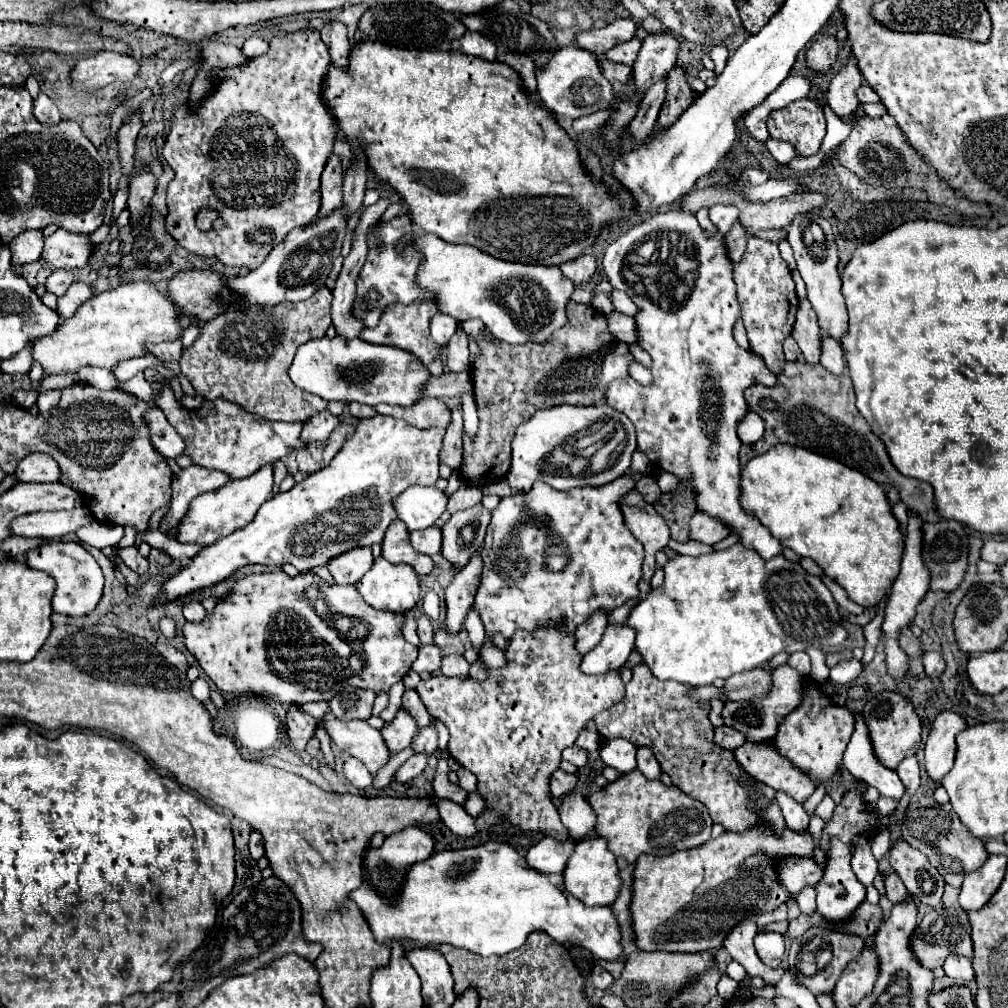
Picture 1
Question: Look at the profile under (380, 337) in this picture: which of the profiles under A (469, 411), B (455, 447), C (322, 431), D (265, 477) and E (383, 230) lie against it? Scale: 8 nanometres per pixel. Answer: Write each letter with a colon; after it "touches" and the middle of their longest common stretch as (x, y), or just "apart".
A: apart
B: apart
C: apart
D: apart
E: touches (395, 303)

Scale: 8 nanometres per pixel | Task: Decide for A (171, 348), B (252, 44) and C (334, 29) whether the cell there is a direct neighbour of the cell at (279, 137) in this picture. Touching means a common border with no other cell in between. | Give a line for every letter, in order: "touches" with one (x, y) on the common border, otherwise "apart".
A: apart
B: touches (262, 54)
C: touches (326, 46)

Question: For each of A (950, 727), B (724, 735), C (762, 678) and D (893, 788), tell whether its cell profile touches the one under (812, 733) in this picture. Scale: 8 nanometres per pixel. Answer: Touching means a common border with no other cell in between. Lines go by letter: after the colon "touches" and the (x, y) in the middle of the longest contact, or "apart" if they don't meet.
A: apart
B: apart
C: apart
D: touches (848, 742)

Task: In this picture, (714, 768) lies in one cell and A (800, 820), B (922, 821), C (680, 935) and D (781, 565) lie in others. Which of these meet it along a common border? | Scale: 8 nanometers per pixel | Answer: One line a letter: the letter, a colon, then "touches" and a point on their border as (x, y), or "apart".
A: touches (780, 808)
B: apart
C: touches (757, 825)
D: touches (665, 679)

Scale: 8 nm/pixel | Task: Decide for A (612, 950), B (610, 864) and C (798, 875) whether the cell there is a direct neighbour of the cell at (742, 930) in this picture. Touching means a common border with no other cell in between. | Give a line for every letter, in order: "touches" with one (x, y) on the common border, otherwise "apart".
A: apart
B: apart
C: apart

